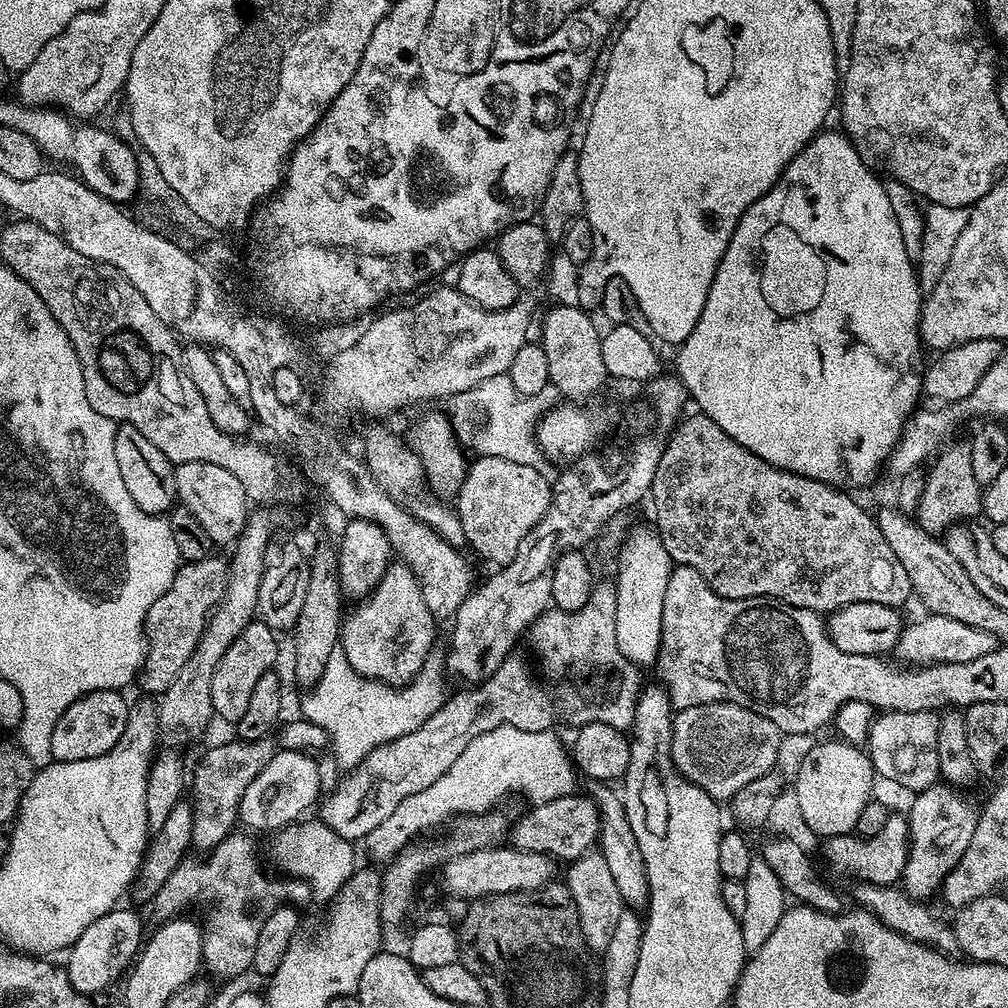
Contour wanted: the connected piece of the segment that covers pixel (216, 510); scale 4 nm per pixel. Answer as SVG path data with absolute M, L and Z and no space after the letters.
M182 462L175 465L174 482L179 507L188 510L198 520L211 543L216 546L235 545L250 515L250 501L246 490L242 490L242 482L238 482L230 470L222 470L222 466L214 466L210 462Z

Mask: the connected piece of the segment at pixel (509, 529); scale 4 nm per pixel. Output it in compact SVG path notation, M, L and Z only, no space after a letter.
M476 456L473 461L467 465L460 491L454 497L454 507L462 522L467 547L472 547L482 559L496 564L492 566L503 566L514 558L522 538L544 517L552 501L552 485L545 473L534 466L522 466L522 462L510 462L510 458Z

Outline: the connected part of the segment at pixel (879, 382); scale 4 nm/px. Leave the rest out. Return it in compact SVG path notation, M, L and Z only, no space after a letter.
M821 130L817 132L814 139L811 140L793 158L786 166L786 170L778 178L778 182L774 182L774 186L762 198L758 198L758 202L754 202L746 210L746 214L742 214L742 218L738 222L738 226L734 230L734 234L730 238L730 246L726 246L726 254L722 258L722 262L718 266L718 270L714 274L714 282L710 282L710 294L706 298L706 306L702 306L702 318L698 318L698 326L694 326L694 330L690 334L690 338L686 338L683 344L679 345L676 356L675 375L679 376L680 381L684 384L685 393L697 404L699 411L705 416L709 416L714 422L718 422L718 426L722 426L722 430L726 430L726 434L730 434L730 438L734 438L734 442L738 442L746 450L750 450L754 454L758 454L758 458L762 458L766 462L770 462L775 468L785 468L787 472L793 472L799 476L806 478L814 478L823 484L830 484L834 488L841 490L853 490L852 488L860 488L863 484L868 484L876 476L876 471L881 471L882 465L887 461L888 455L894 450L894 446L898 442L898 438L904 429L904 423L912 417L912 413L916 411L922 400L922 372L918 367L916 369L916 359L922 353L922 345L920 342L920 305L922 303L922 291L917 276L917 265L906 254L905 243L902 242L902 233L899 230L898 219L894 216L894 209L890 207L890 198L886 198L886 190L884 189L884 180L876 177L870 169L864 165L865 157L862 155L861 149L857 148L843 131L828 132L829 130Z

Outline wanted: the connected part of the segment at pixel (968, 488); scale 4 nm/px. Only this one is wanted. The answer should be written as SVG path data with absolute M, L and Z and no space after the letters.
M967 442L952 443L945 443L935 453L934 459L931 461L932 469L927 469L924 489L914 513L914 519L917 524L922 526L922 530L933 534L947 533L953 524L959 524L961 521L972 522L981 515L982 486L974 478L970 446Z

